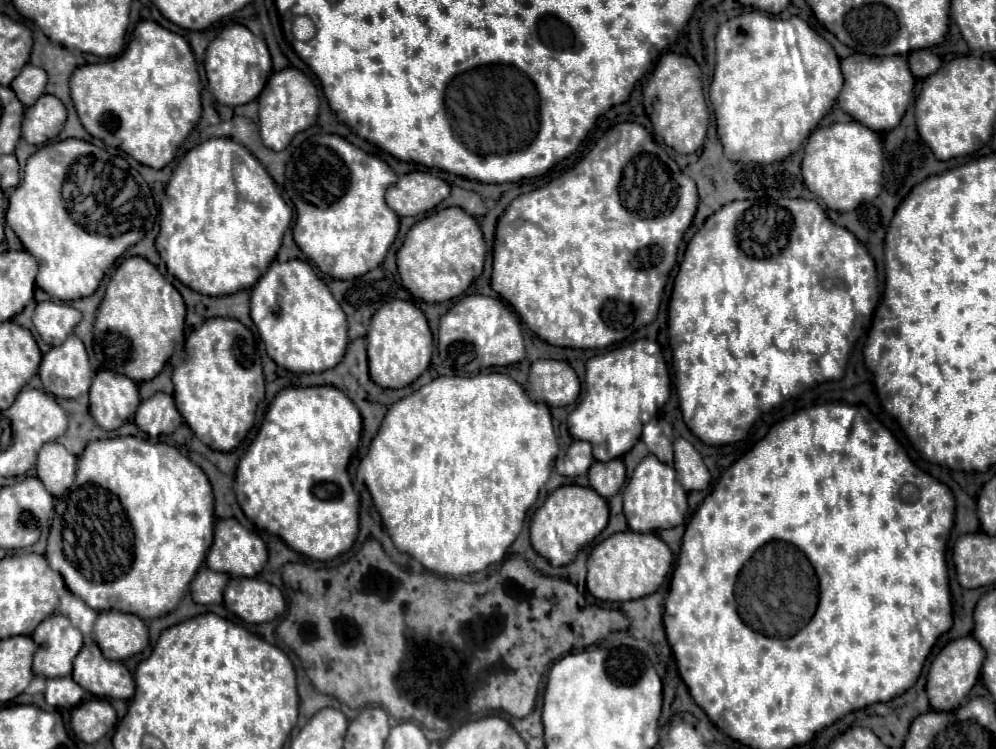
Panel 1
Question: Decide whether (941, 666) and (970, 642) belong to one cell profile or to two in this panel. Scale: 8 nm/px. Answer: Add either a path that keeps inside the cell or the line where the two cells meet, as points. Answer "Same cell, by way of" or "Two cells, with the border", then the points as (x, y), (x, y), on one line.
Same cell, by way of (940, 659)

